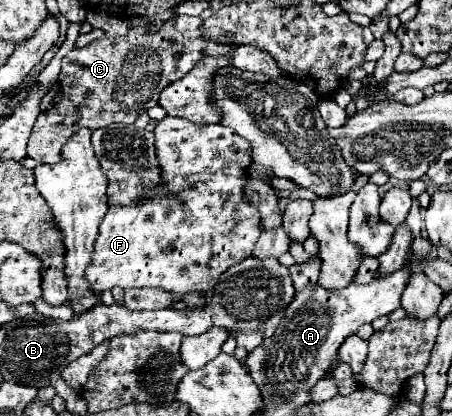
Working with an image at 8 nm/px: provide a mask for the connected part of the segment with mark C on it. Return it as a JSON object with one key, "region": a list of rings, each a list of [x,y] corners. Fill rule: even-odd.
{"region":[[[176,16],[166,22],[156,20],[148,26],[130,28],[126,36],[108,36],[68,52],[62,58],[62,72],[58,78],[60,102],[50,110],[40,112],[28,140],[28,158],[56,164],[62,160],[62,146],[78,126],[96,130],[112,122],[132,124],[142,112],[158,104],[158,96],[168,84],[186,76],[206,56],[228,56],[230,64],[236,68],[282,76],[280,68],[266,52],[254,50],[252,46],[230,46],[204,40],[200,24],[202,18],[198,16]]]}

